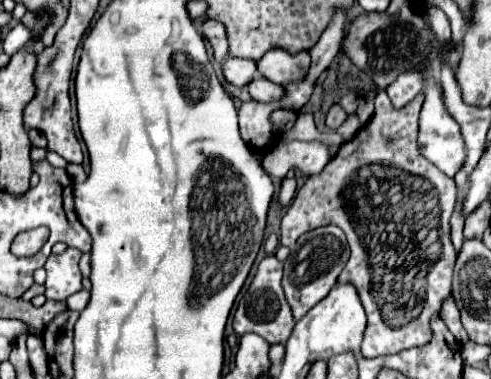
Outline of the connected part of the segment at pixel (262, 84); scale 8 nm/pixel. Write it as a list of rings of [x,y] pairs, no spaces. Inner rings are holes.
[[[266,78],[252,80],[250,86],[248,86],[248,92],[258,102],[272,102],[272,100],[282,100],[284,98],[284,86],[272,84]]]

